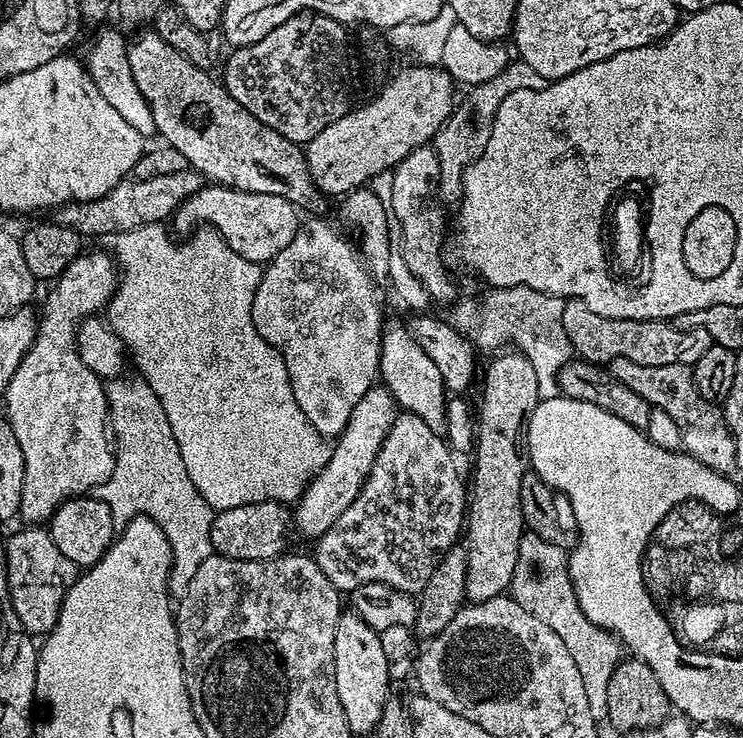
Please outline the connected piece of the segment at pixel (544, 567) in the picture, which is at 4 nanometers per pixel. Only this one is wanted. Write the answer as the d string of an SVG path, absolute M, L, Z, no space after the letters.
M526 534L518 546L518 566L514 566L514 578L510 595L534 618L546 622L558 638L566 645L566 651L574 657L578 670L582 674L582 683L586 685L586 698L590 701L590 714L598 722L608 719L608 703L606 690L610 686L610 678L622 659L622 645L612 633L599 628L586 614L582 614L582 606L578 606L576 586L568 573L568 552L561 545L551 544L542 538Z

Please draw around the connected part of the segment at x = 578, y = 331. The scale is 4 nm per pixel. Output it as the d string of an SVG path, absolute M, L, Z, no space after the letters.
M564 300L562 326L566 329L566 338L570 338L573 353L579 359L588 360L601 366L611 365L618 358L630 358L638 366L674 366L675 364L694 365L706 350L710 350L712 339L706 330L678 330L667 320L615 320L602 314L594 314L584 300Z

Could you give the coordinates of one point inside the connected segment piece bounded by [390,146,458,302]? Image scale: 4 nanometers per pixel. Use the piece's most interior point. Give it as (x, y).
(422, 241)

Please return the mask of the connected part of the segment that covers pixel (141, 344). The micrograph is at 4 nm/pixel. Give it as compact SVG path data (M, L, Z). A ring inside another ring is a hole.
M163 223L143 224L134 230L125 232L113 232L107 237L107 251L113 261L118 265L118 283L109 299L106 309L106 319L108 325L118 334L118 338L123 342L127 355L136 363L135 371L139 379L144 380L158 394L158 402L162 402L162 410L166 410L166 419L170 422L170 430L174 430L174 442L178 442L178 450L182 454L182 463L186 466L186 474L190 474L190 482L206 498L206 502L214 510L222 508L233 508L234 506L246 506L247 504L257 504L274 500L278 504L287 505L289 502L299 500L305 487L311 482L312 477L319 474L326 466L326 462L332 456L333 445L325 437L314 430L314 426L304 419L302 410L294 398L294 390L288 385L288 375L286 374L286 362L258 334L254 326L252 317L252 307L254 306L254 294L258 290L258 282L262 271L261 265L250 262L242 258L222 239L219 232L211 226L200 226L191 233L189 240L184 240L181 244L175 244L168 237L169 229Z

